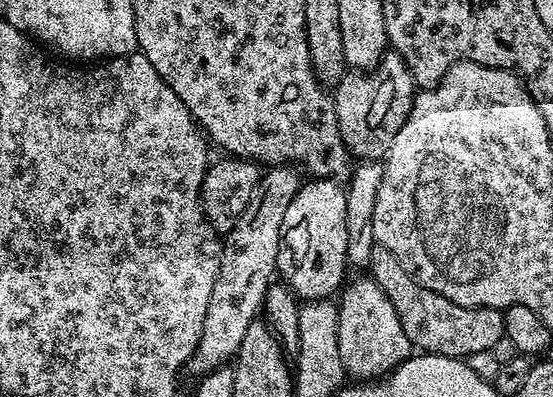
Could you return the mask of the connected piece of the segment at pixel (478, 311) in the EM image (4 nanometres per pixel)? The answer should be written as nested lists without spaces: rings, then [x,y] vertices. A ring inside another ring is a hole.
[[[374,245],[367,270],[375,280],[375,284],[379,284],[379,288],[383,288],[383,292],[387,292],[387,300],[391,300],[391,305],[399,315],[399,324],[403,324],[403,332],[407,332],[407,340],[411,340],[411,344],[418,351],[465,360],[473,353],[493,351],[497,341],[505,337],[505,316],[502,311],[492,310],[486,306],[455,304],[451,300],[447,300],[447,296],[443,296],[439,292],[431,292],[431,288],[416,282],[403,268],[403,264],[399,264],[399,260],[395,260],[395,255],[387,252],[387,248]]]

